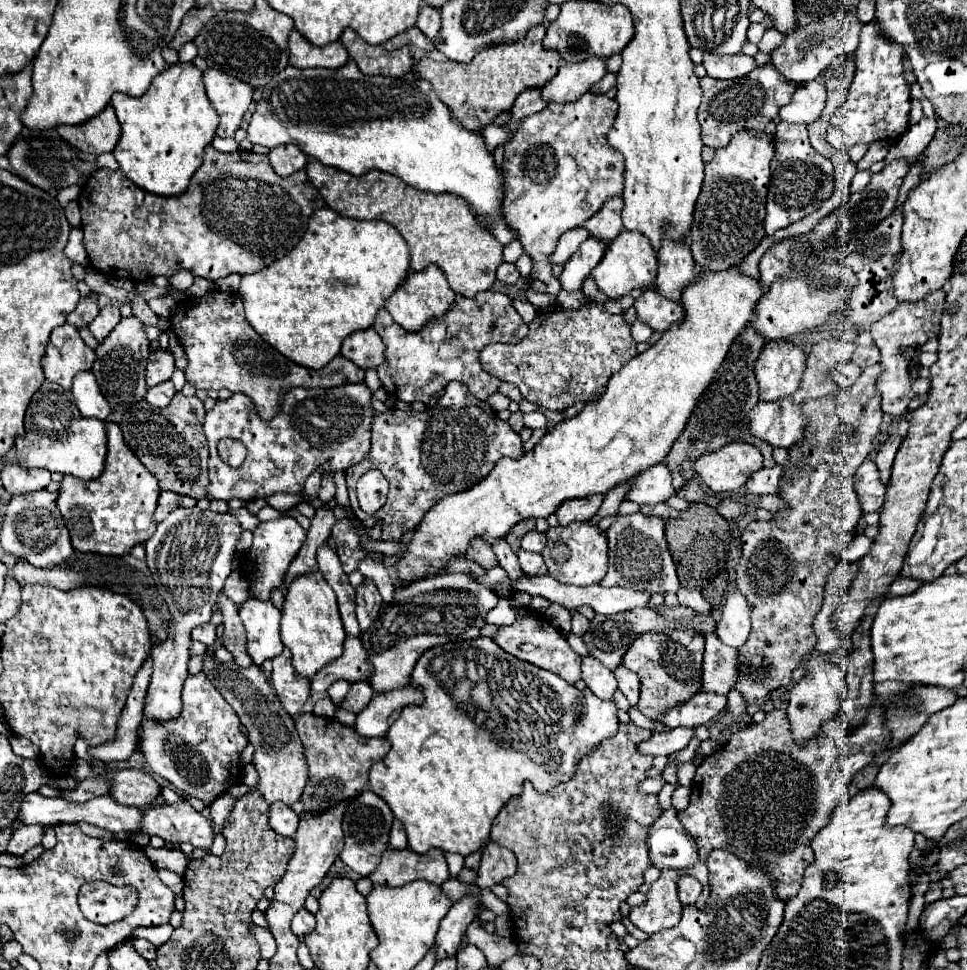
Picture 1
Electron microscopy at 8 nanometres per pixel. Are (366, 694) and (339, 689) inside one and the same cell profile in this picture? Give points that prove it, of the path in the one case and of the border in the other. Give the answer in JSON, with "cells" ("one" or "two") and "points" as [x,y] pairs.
{"cells":"two","points":[[336,703],[339,703],[344,700],[344,697],[348,695],[353,684]]}

